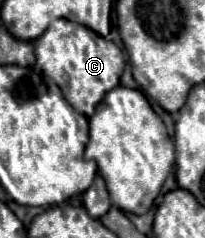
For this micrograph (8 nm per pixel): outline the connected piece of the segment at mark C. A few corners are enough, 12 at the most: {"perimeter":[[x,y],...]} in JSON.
{"perimeter":[[56,19],[34,41],[36,67],[92,117],[120,83],[124,55]]}

